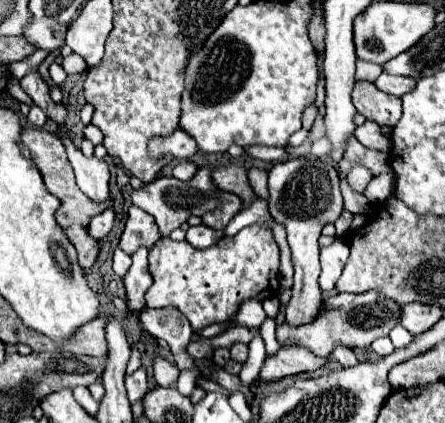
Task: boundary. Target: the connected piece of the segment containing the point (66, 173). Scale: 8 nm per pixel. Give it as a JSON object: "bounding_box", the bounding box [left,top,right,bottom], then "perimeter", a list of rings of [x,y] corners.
{"bounding_box":[21,127,111,269],"perimeter":[[[25,127],[21,131],[21,139],[23,139],[23,145],[29,147],[31,157],[35,161],[37,169],[43,175],[45,187],[49,189],[51,195],[55,195],[61,201],[61,205],[59,205],[59,209],[55,213],[57,223],[61,225],[61,229],[65,231],[65,235],[69,237],[69,241],[75,245],[77,253],[79,253],[79,265],[83,269],[89,269],[93,265],[93,261],[97,259],[97,253],[87,253],[87,251],[95,251],[95,241],[87,235],[87,225],[89,225],[89,219],[91,217],[95,217],[95,215],[103,213],[107,207],[111,207],[111,201],[107,201],[105,205],[97,205],[91,199],[87,199],[87,195],[77,187],[75,173],[71,169],[71,163],[67,161],[67,151],[63,149],[63,141],[57,135],[47,133],[47,131],[41,131],[41,129]]]}

